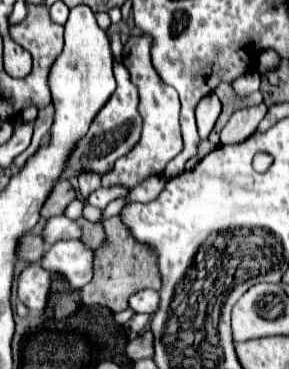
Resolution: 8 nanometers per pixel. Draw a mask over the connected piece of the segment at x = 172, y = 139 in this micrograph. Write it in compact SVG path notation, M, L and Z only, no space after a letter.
M149 34L131 36L123 48L121 62L129 70L131 82L139 90L139 100L141 100L139 112L143 116L143 134L141 134L141 140L135 144L135 148L127 156L119 158L115 162L113 170L109 170L103 176L103 186L123 186L123 188L131 190L131 188L143 184L147 178L161 174L165 170L167 162L183 150L181 132L179 132L179 108L181 108L179 96L177 96L175 88L167 86L155 72L155 68L151 64L151 48L153 48L153 38Z

